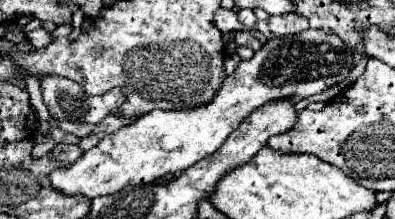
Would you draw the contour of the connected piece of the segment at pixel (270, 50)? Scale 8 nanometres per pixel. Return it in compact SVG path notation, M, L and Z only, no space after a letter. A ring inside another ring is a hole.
M310 28L310 30L304 30L304 32L294 34L294 36L274 36L250 60L242 60L236 66L234 74L230 74L222 82L222 86L218 88L218 92L210 104L190 108L190 110L154 110L146 116L140 116L136 122L108 134L98 146L84 152L70 168L54 170L50 174L50 180L52 180L54 188L58 188L66 194L84 194L88 198L96 198L96 196L120 192L126 186L150 184L150 182L154 182L166 174L184 172L186 168L190 168L198 160L214 154L226 142L226 138L242 124L242 120L246 116L250 116L250 112L262 108L270 100L292 98L292 102L298 102L304 98L316 96L334 84L340 84L348 76L348 72L352 70L354 56L356 56L354 48L346 46L340 40L340 36L328 34L324 30L312 30Z

